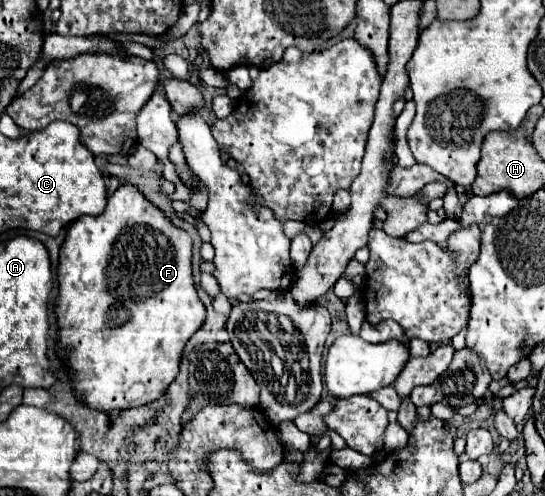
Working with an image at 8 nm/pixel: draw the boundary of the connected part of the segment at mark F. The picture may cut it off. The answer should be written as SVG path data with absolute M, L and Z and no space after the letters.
M122 183L110 197L108 205L102 215L98 217L78 217L66 235L66 241L60 247L60 265L58 265L58 287L60 295L56 301L56 317L58 317L58 327L60 327L60 345L64 349L70 349L70 367L74 369L74 389L76 395L82 403L100 409L100 411L110 411L110 409L130 409L138 405L146 405L150 401L156 401L168 385L174 381L178 375L178 365L182 359L184 345L188 339L200 329L200 325L206 319L206 309L196 293L194 277L192 277L192 237L176 227L152 201L148 201L140 189L132 183Z

